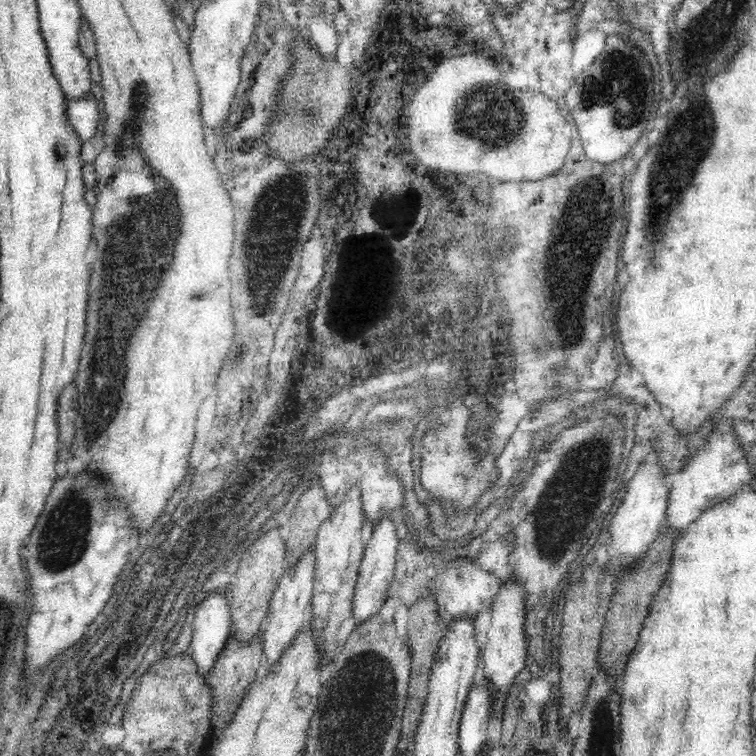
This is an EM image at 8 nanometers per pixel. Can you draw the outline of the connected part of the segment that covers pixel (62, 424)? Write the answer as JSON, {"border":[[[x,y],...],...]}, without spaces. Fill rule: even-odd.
{"border":[[[74,382],[67,384],[60,392],[56,406],[56,424],[58,434],[58,462],[55,471],[58,477],[67,474],[66,459],[70,456],[71,444],[75,438],[75,420],[77,417],[77,390]]]}

